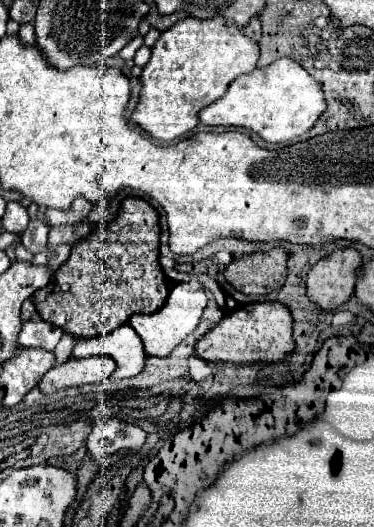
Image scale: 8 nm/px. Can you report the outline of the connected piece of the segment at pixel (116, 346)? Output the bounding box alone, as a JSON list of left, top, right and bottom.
[73,324,147,380]

